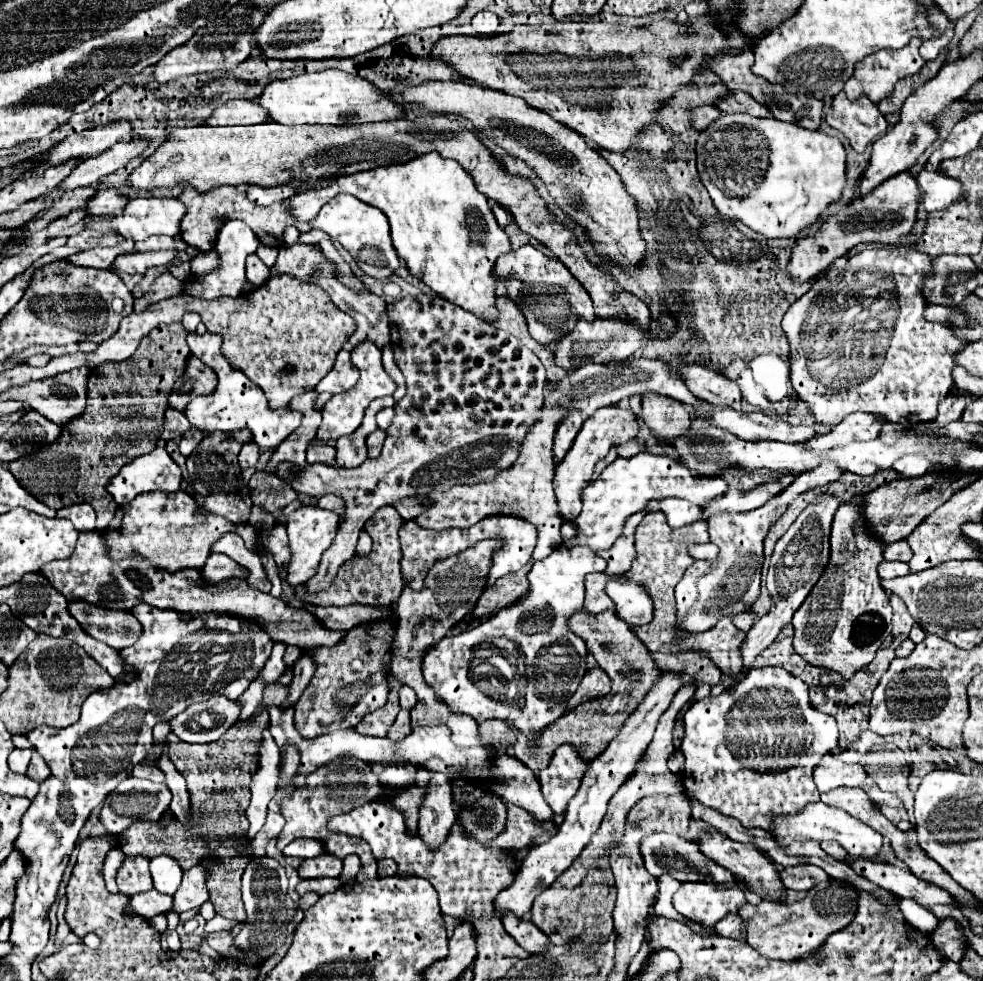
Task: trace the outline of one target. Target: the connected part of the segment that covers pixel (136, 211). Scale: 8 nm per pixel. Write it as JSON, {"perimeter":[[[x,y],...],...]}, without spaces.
{"perimeter":[[[143,197],[133,199],[125,207],[125,211],[117,217],[93,221],[89,227],[105,233],[115,231],[123,237],[139,237],[145,239],[149,235],[175,236],[181,232],[181,217],[185,215],[185,207],[179,199],[155,199]]]}

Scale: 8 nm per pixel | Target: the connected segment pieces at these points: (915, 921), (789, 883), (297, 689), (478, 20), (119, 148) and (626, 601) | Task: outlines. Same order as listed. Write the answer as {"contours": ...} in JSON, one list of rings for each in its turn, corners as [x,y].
{"contours":[[[[902,899],[900,909],[909,924],[925,933],[933,933],[939,924],[932,913],[911,899]]],[[[809,863],[785,867],[785,869],[779,871],[779,877],[781,877],[781,883],[787,889],[795,889],[795,891],[807,891],[813,885],[817,885],[819,881],[829,879],[829,875],[821,867],[815,867],[815,865],[809,865]]],[[[303,651],[301,657],[295,661],[295,677],[293,677],[291,685],[289,685],[289,687],[291,687],[291,693],[289,693],[289,697],[285,699],[283,705],[295,705],[295,701],[301,697],[303,689],[305,689],[307,683],[311,681],[313,673],[315,673],[315,663],[313,663],[313,659],[307,655],[307,651]]],[[[479,11],[473,19],[471,19],[471,25],[477,33],[481,35],[491,35],[497,25],[499,25],[499,17],[495,13],[489,13],[489,11]]],[[[143,141],[117,143],[113,149],[107,149],[105,153],[101,153],[97,157],[87,157],[73,167],[69,177],[65,177],[65,181],[61,181],[61,185],[57,185],[55,191],[73,191],[77,187],[95,187],[101,177],[123,167],[127,161],[137,157],[145,147],[147,147],[147,143],[143,143]]],[[[609,581],[605,587],[607,595],[617,605],[617,617],[629,625],[645,625],[653,617],[653,603],[643,587],[635,583],[615,583]]]]}

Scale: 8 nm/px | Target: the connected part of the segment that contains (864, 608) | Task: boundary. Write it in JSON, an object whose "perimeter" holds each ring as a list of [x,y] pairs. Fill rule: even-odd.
{"perimeter":[[[859,493],[837,509],[829,539],[829,565],[825,565],[825,573],[791,621],[795,627],[795,651],[811,665],[839,671],[843,679],[849,679],[857,669],[873,661],[875,651],[891,635],[891,605],[887,593],[881,589],[881,577],[877,573],[877,565],[883,561],[883,541],[869,531],[871,525],[865,519],[865,505],[861,505],[861,501],[863,495]],[[867,613],[879,617],[861,619]]]}

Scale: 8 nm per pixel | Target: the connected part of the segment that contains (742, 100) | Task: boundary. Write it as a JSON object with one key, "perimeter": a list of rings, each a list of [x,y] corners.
{"perimeter":[[[733,91],[731,95],[723,97],[721,101],[717,99],[715,105],[723,113],[749,113],[753,117],[769,117],[771,115],[767,105],[757,103],[749,93],[743,93],[743,91]]]}

